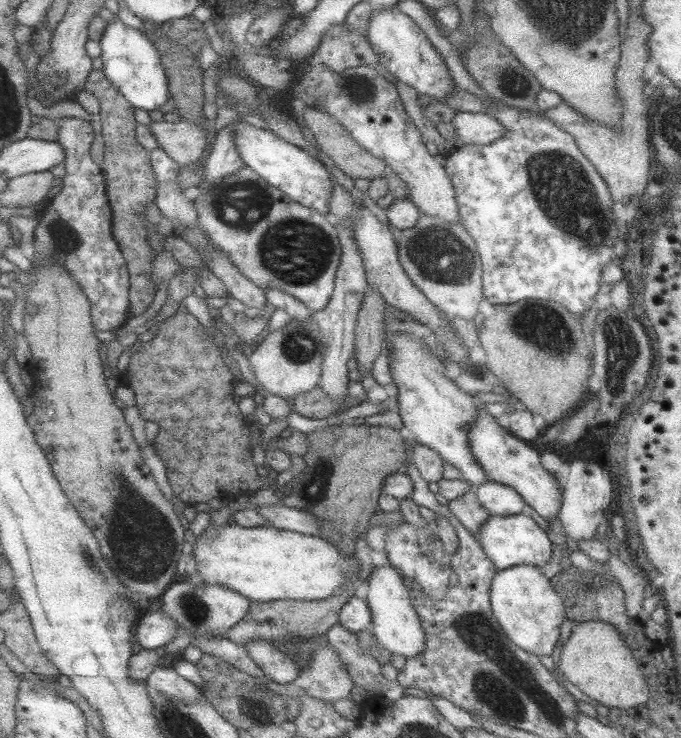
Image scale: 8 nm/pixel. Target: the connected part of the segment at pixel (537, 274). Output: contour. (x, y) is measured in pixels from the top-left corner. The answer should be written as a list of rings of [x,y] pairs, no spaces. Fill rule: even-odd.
[[[499,102],[499,104],[490,104],[490,113],[503,129],[503,134],[489,144],[482,147],[466,147],[453,151],[445,158],[446,175],[451,181],[454,188],[454,199],[458,206],[458,220],[463,228],[470,234],[470,237],[476,244],[480,261],[482,262],[482,294],[485,304],[489,307],[495,305],[511,305],[519,300],[538,299],[552,301],[559,304],[567,311],[572,312],[577,318],[583,316],[589,309],[595,308],[595,296],[599,290],[600,272],[608,262],[614,262],[618,265],[621,263],[621,257],[613,254],[613,244],[617,242],[617,228],[613,214],[611,214],[611,202],[608,188],[596,168],[583,156],[579,150],[573,136],[565,129],[559,128],[551,119],[538,115],[535,111],[522,109],[519,107],[510,107],[509,105]]]

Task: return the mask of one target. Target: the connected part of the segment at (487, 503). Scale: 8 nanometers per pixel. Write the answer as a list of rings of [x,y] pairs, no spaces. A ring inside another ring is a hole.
[[[493,481],[481,483],[475,487],[474,493],[477,502],[491,515],[509,516],[520,513],[521,508],[526,505],[513,488]]]

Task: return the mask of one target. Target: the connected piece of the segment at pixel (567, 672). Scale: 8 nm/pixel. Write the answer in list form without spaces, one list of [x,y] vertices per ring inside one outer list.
[[[595,620],[577,622],[572,627],[572,631],[559,654],[558,669],[562,672],[564,678],[567,678],[573,686],[576,686],[585,696],[598,704],[603,704],[608,708],[623,708],[623,710],[631,707],[641,707],[644,710],[647,708],[647,706],[637,706],[637,704],[645,704],[649,700],[649,684],[641,675],[641,671],[637,669],[637,664],[631,657],[631,652],[624,640],[611,624]]]

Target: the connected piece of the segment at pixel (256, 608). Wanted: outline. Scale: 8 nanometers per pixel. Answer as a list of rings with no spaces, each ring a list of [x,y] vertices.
[[[349,585],[348,589],[341,589],[336,595],[321,600],[273,600],[271,602],[253,601],[248,615],[235,628],[226,635],[231,640],[246,646],[249,641],[264,640],[274,641],[276,644],[285,644],[297,637],[314,637],[325,635],[340,623],[342,608],[353,596],[354,590]]]

